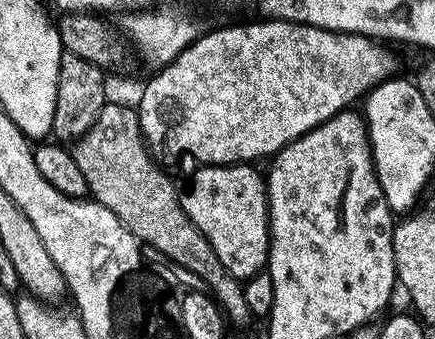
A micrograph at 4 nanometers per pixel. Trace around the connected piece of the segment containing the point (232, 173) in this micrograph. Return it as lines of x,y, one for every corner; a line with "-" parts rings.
252,164
238,166
206,166
197,169
191,175
188,187
183,187
180,203
190,216
190,220
198,228
202,236
214,248
218,260
222,260
222,268
230,272
237,282
244,284
248,279
265,273
268,265
268,249
272,247
272,232
268,220
268,184
263,173
256,171

